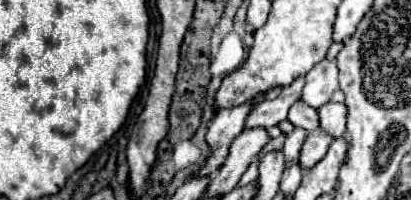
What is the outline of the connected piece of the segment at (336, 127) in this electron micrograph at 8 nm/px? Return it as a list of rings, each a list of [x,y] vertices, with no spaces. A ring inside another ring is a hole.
[[[326,102],[324,106],[318,108],[318,116],[320,116],[320,128],[328,136],[332,136],[332,138],[344,136],[344,116],[346,116],[344,104]]]

